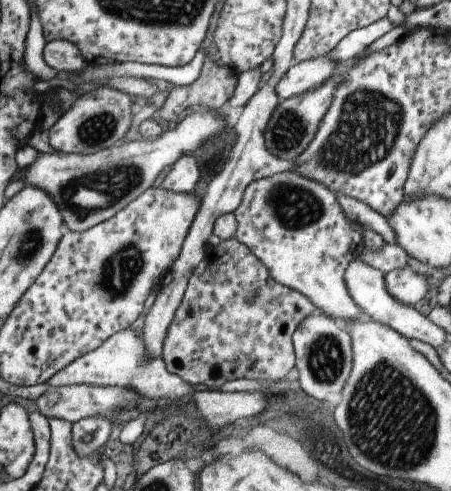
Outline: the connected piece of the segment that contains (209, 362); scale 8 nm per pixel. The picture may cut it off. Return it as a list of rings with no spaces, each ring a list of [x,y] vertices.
[[[231,238],[221,241],[214,247],[207,246],[204,248],[203,258],[199,264],[192,270],[191,276],[187,281],[181,302],[175,309],[174,315],[167,325],[165,337],[163,337],[162,349],[160,357],[163,359],[167,372],[177,375],[181,380],[189,383],[196,389],[207,390],[213,388],[218,389],[226,380],[235,380],[237,378],[247,378],[247,380],[265,381],[267,383],[284,378],[285,374],[294,366],[294,350],[292,349],[292,334],[300,320],[303,320],[308,314],[315,310],[310,300],[303,296],[300,292],[291,290],[291,288],[283,286],[275,282],[266,270],[248,251],[248,248],[241,244],[237,239]]]

